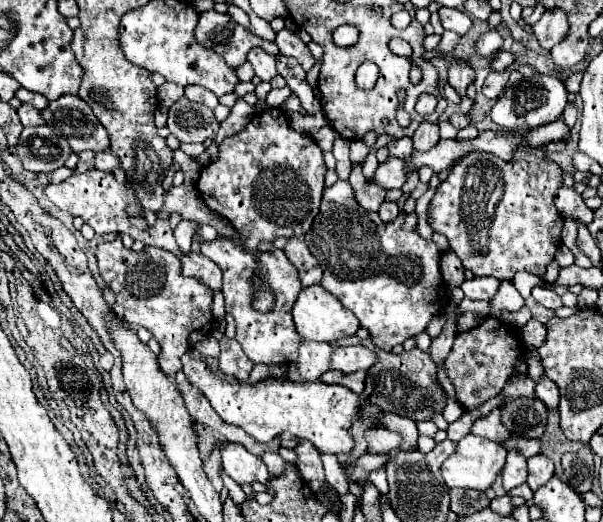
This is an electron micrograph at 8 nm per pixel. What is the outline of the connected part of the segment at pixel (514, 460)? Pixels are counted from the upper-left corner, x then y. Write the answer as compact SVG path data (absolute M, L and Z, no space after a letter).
M510 451L508 457L506 457L506 465L504 465L502 473L504 473L504 477L502 477L504 479L504 489L508 493L510 489L526 483L526 475L528 475L528 471L526 471L526 459L520 453Z

